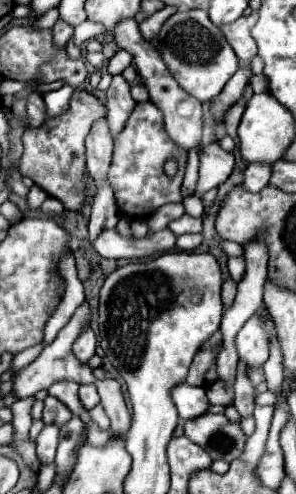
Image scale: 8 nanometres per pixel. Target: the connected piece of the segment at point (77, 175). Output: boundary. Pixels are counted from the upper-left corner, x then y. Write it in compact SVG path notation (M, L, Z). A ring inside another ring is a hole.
M75 90L71 96L69 110L57 118L47 120L37 130L27 130L23 134L25 152L21 156L21 174L29 176L41 190L49 196L63 202L65 210L81 212L87 204L91 204L87 170L85 170L85 138L93 126L93 122L105 118L105 104L91 92Z

